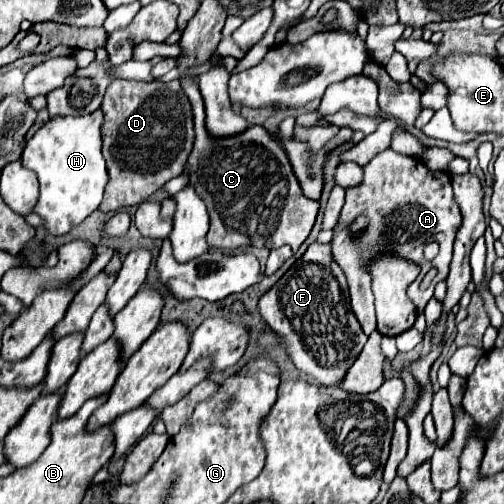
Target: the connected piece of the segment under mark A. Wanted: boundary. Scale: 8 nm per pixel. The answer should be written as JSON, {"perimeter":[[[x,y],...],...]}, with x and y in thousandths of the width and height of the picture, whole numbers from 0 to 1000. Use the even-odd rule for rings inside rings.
{"perimeter":[[[764,298],[764,302],[756,302],[756,306],[748,306],[748,310],[744,310],[744,313],[740,313],[740,317],[736,317],[736,321],[732,321],[732,325],[728,325],[728,329],[724,329],[724,333],[720,333],[720,341],[724,341],[724,357],[720,357],[720,365],[716,365],[716,369],[708,369],[708,373],[692,373],[692,377],[688,377],[688,385],[685,385],[685,409],[681,409],[681,417],[677,417],[677,433],[673,433],[673,444],[669,444],[669,448],[665,448],[665,468],[661,468],[661,480],[657,480],[657,488],[661,488],[661,512],[665,512],[665,520],[669,520],[669,524],[673,524],[673,528],[677,528],[677,532],[681,532],[681,540],[685,540],[685,548],[688,548],[688,560],[692,560],[692,579],[696,579],[696,607],[700,607],[700,619],[704,619],[704,627],[708,627],[708,631],[712,631],[712,639],[716,639],[716,651],[720,651],[720,659],[724,659],[724,663],[728,663],[728,667],[732,667],[732,663],[736,663],[736,659],[744,659],[744,643],[748,643],[748,639],[744,639],[744,611],[740,611],[740,579],[736,579],[736,548],[732,548],[732,544],[728,544],[728,536],[724,536],[724,528],[728,528],[728,520],[732,520],[732,512],[736,512],[736,508],[740,508],[740,504],[744,504],[744,496],[756,496],[756,500],[772,500],[772,496],[776,496],[776,492],[780,492],[780,472],[784,472],[784,492],[788,492],[788,508],[800,508],[800,512],[808,512],[808,516],[815,516],[815,520],[823,520],[823,524],[831,524],[831,528],[835,528],[835,544],[831,544],[831,552],[827,552],[827,556],[823,556],[823,560],[819,560],[819,563],[815,563],[815,567],[812,567],[812,575],[808,575],[808,579],[812,579],[812,591],[815,591],[815,595],[819,595],[819,603],[823,603],[823,607],[827,607],[827,615],[831,615],[831,619],[839,619],[839,611],[843,611],[843,603],[847,603],[847,599],[851,599],[851,591],[855,591],[855,587],[859,587],[859,560],[863,560],[863,563],[867,563],[867,560],[871,560],[871,556],[883,556],[883,552],[887,552],[887,544],[891,544],[891,524],[895,524],[895,504],[899,504],[899,476],[903,476],[903,460],[907,460],[907,456],[911,456],[911,448],[915,448],[915,425],[911,425],[911,409],[903,409],[903,393],[899,393],[899,377],[895,377],[895,353],[891,353],[891,345],[887,345],[887,341],[855,341],[855,337],[851,337],[851,333],[847,333],[847,329],[843,329],[843,325],[839,325],[839,321],[835,321],[835,317],[831,317],[831,313],[808,313],[808,310],[800,310],[800,306],[784,306],[784,302],[776,302],[776,298]],[[712,425],[724,425],[724,429],[728,429],[728,433],[732,433],[732,448],[728,448],[728,452],[724,452],[724,456],[720,456],[720,464],[716,464],[716,468],[708,468],[708,472],[696,472],[696,468],[692,468],[692,464],[688,464],[688,448],[696,448],[696,440],[700,440],[700,437],[704,437],[704,433],[708,433],[708,429],[712,429]],[[847,480],[871,480],[871,504],[867,504],[867,508],[863,508],[863,512],[859,512],[859,516],[855,516],[855,520],[847,520],[847,516],[843,516],[843,508],[839,508],[839,488],[843,488],[843,484],[847,484]],[[859,528],[863,528],[863,532],[867,532],[867,552],[863,552],[863,556],[859,556],[859,560],[855,560],[855,567],[851,567],[851,571],[843,571],[843,575],[839,575],[839,571],[835,571],[835,556],[839,556],[839,548],[843,548],[843,544],[847,544],[847,540],[851,540],[851,536],[855,536],[855,532],[859,532]]]}

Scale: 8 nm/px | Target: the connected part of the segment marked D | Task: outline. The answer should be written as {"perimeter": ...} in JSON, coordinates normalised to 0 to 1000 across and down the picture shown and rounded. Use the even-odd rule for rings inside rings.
{"perimeter":[[[228,159],[208,179],[208,194],[200,206],[204,218],[204,313],[212,321],[216,361],[204,385],[204,401],[196,409],[200,421],[228,421],[248,409],[268,409],[288,401],[300,385],[323,373],[327,361],[355,349],[367,333],[371,306],[379,302],[387,258],[383,258],[383,226],[375,194],[367,190],[355,159],[343,163],[308,163],[284,167],[268,159]]]}

